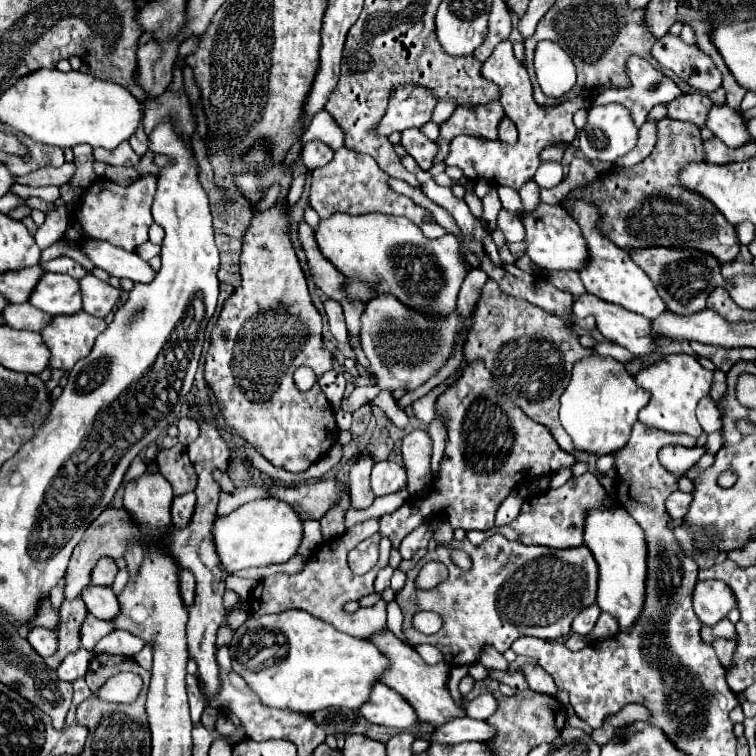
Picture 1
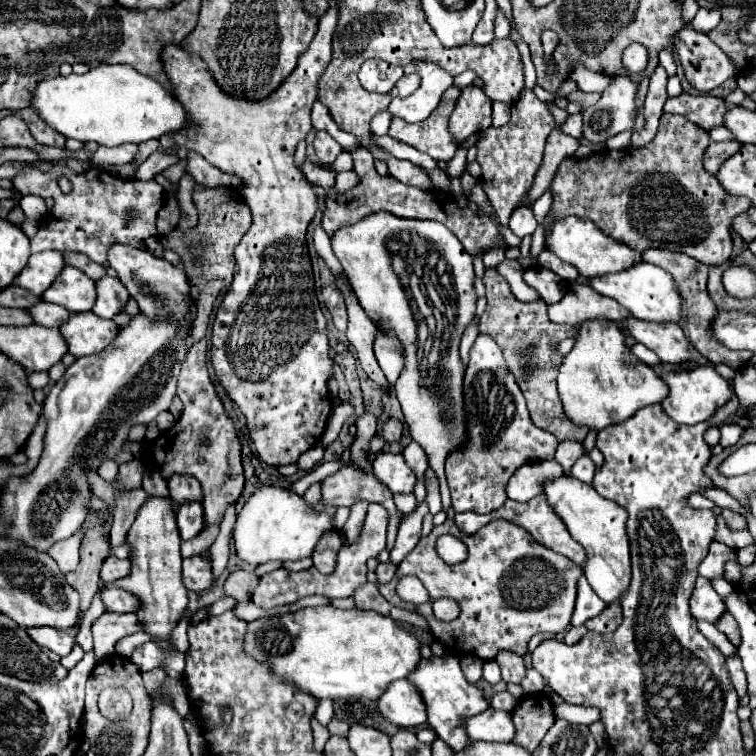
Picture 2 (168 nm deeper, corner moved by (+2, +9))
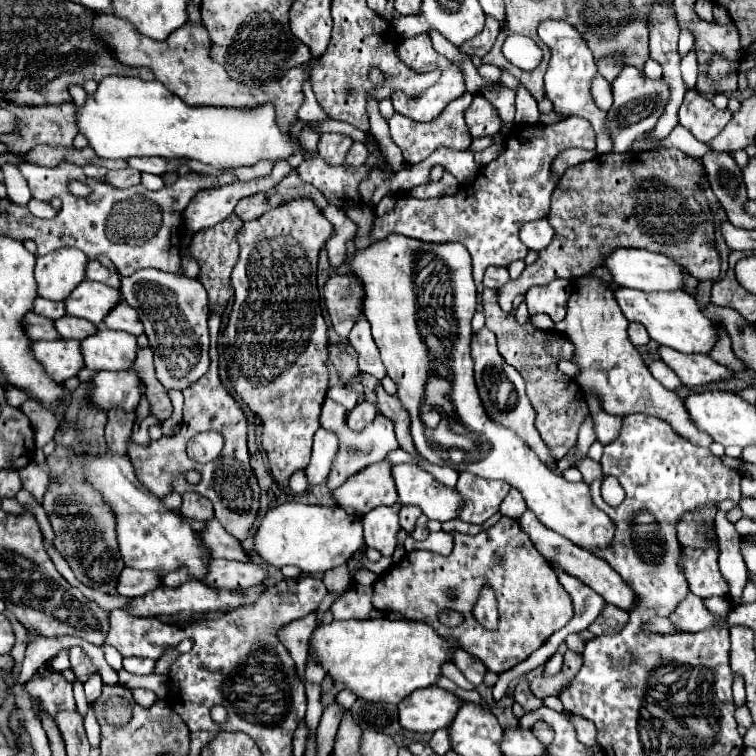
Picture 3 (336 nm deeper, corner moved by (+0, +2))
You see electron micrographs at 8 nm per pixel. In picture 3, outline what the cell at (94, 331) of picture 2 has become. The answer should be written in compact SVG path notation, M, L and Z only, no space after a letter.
M99 329L81 341L85 365L95 371L127 371L137 357L137 337L123 331Z

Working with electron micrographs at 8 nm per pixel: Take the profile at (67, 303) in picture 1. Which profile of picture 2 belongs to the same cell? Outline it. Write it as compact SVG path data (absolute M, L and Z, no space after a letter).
M63 266L57 282L45 290L43 300L59 304L69 312L87 312L95 304L95 282L75 266Z

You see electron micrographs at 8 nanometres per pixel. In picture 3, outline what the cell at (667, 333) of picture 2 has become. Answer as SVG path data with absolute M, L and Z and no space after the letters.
M659 347L659 355L687 387L701 387L721 379L733 379L733 373L727 367L705 355L685 355L669 347Z

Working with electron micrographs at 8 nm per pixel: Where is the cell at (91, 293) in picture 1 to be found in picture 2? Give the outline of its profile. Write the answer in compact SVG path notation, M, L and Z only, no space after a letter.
M103 276L95 282L97 286L97 302L93 306L93 312L101 318L113 318L117 312L121 312L123 304L129 300L129 292L121 282L117 282L115 276Z

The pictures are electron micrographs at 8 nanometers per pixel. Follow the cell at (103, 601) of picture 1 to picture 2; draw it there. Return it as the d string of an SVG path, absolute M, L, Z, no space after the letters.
M103 588L101 600L107 612L133 612L137 610L137 598L121 588Z

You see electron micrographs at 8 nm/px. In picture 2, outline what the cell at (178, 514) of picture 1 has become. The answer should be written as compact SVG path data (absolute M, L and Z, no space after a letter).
M183 502L177 508L177 524L181 532L181 540L195 538L203 528L203 508L201 502Z

